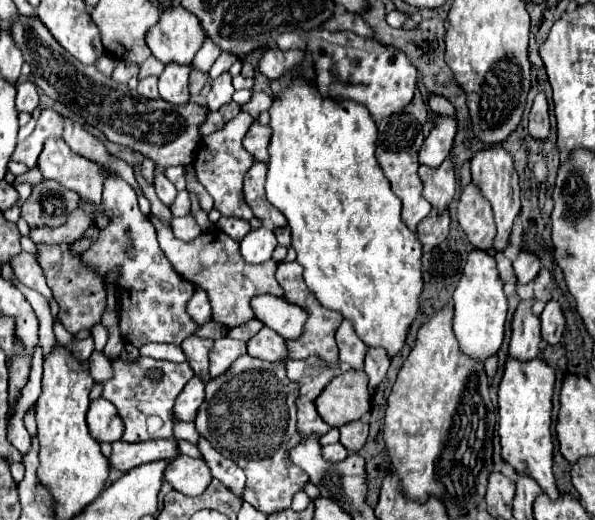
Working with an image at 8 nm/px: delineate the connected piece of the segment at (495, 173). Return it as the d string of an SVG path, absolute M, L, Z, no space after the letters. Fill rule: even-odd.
M490 145L482 151L476 151L474 157L472 157L472 179L478 181L478 187L482 189L482 195L492 205L496 227L498 227L494 247L498 251L504 251L506 245L508 245L512 223L514 223L516 215L520 213L520 185L518 185L518 173L514 169L512 155L502 145Z

